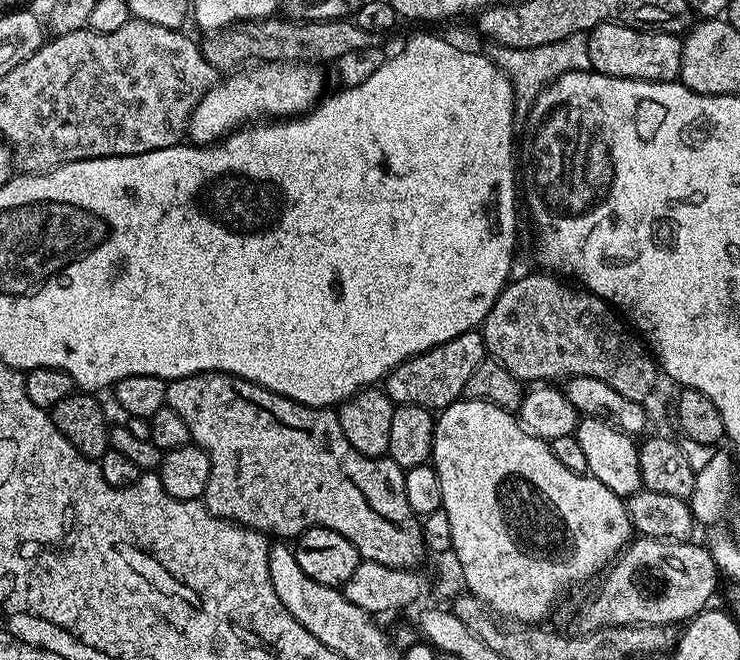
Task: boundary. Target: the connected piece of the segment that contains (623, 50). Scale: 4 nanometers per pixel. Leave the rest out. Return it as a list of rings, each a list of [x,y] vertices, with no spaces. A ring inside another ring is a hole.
[[[600,24],[587,33],[591,71],[627,80],[672,82],[682,66],[683,39],[671,32],[644,32],[625,24]]]

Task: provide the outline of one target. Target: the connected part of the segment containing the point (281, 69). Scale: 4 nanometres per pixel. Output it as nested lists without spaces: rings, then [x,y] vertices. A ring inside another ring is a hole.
[[[264,62],[251,70],[237,70],[225,75],[196,104],[192,117],[188,119],[187,139],[199,145],[214,144],[223,140],[229,132],[235,132],[249,122],[304,115],[316,107],[325,91],[324,76],[316,68],[319,67],[312,62],[299,64]]]

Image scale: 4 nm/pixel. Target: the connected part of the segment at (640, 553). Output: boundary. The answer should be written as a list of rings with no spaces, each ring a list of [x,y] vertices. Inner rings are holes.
[[[636,538],[603,573],[596,593],[576,612],[581,633],[627,624],[680,626],[713,603],[718,573],[703,543]],[[604,580],[604,581],[603,581]]]

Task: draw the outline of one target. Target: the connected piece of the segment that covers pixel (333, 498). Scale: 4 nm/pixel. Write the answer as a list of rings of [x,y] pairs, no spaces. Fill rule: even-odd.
[[[199,372],[193,376],[167,381],[167,386],[167,407],[178,410],[178,415],[186,421],[186,426],[190,426],[192,443],[198,445],[210,458],[210,482],[206,482],[202,502],[213,516],[221,516],[223,520],[231,520],[233,524],[243,524],[245,528],[254,528],[258,532],[271,534],[273,537],[276,535],[276,538],[288,538],[284,536],[295,538],[308,528],[329,528],[350,541],[358,550],[361,560],[382,562],[382,566],[391,568],[415,569],[417,567],[416,563],[419,562],[420,555],[425,555],[426,549],[420,529],[421,521],[414,514],[414,510],[410,510],[410,502],[406,499],[405,469],[399,468],[393,460],[387,458],[358,454],[358,450],[354,450],[350,442],[346,442],[346,434],[342,434],[340,418],[335,411],[327,408],[307,408],[305,404],[294,402],[282,394],[274,394],[254,382],[231,376],[229,372]]]

